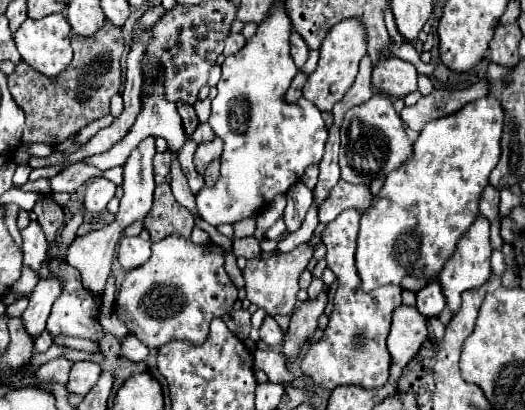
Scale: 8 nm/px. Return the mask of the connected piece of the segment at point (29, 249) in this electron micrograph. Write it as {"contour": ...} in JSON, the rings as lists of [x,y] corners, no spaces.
{"contour":[[[33,220],[23,232],[23,266],[31,268],[35,274],[39,274],[41,264],[47,260],[47,240],[41,232],[41,226]]]}

